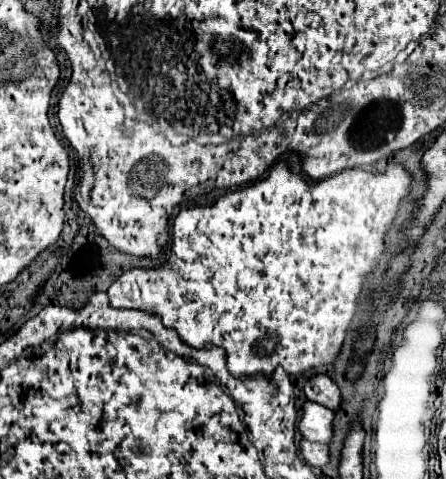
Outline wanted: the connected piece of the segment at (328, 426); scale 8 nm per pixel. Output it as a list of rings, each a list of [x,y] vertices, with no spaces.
[[[307,400],[303,404],[303,416],[299,420],[299,432],[311,442],[329,444],[333,436],[333,410]]]

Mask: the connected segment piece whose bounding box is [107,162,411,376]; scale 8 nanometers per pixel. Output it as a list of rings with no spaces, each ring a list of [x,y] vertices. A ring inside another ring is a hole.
[[[285,162],[277,164],[269,176],[261,178],[257,184],[241,188],[237,192],[229,192],[217,198],[217,202],[211,208],[183,208],[177,218],[173,220],[173,240],[171,240],[171,256],[155,268],[131,268],[123,276],[119,276],[107,290],[111,306],[113,308],[137,308],[137,310],[147,310],[155,312],[161,316],[163,324],[167,328],[173,328],[179,332],[183,342],[187,342],[193,348],[203,348],[207,344],[215,344],[227,352],[229,358],[229,372],[243,376],[243,374],[271,374],[277,364],[281,364],[287,374],[299,374],[311,368],[319,368],[325,364],[331,364],[335,360],[335,354],[339,354],[345,330],[351,324],[353,316],[357,314],[357,298],[363,288],[365,276],[375,268],[377,260],[383,254],[383,236],[389,230],[389,224],[395,220],[401,198],[407,196],[411,176],[407,170],[403,170],[399,164],[389,164],[383,174],[371,174],[365,170],[343,170],[329,180],[321,180],[315,184],[305,182],[299,174],[291,172]]]

